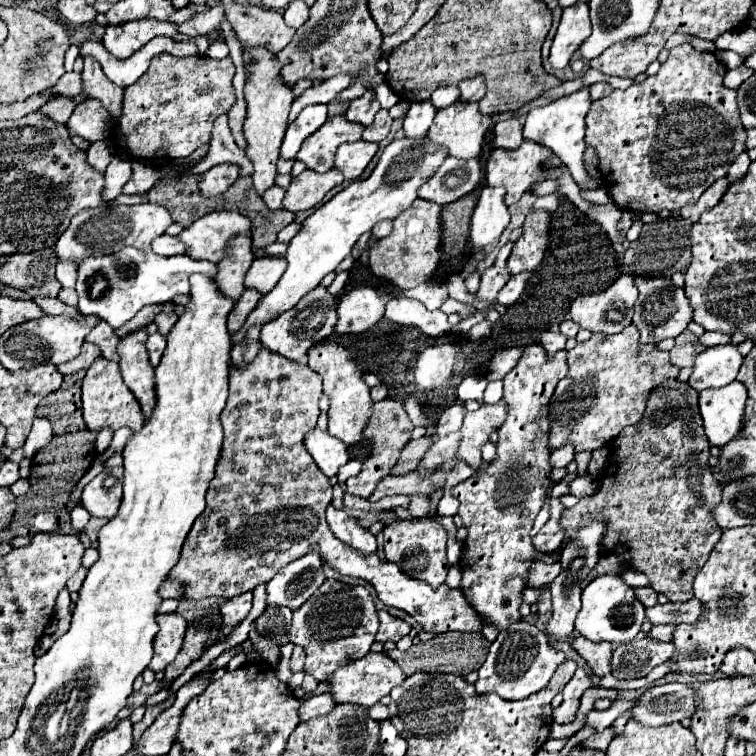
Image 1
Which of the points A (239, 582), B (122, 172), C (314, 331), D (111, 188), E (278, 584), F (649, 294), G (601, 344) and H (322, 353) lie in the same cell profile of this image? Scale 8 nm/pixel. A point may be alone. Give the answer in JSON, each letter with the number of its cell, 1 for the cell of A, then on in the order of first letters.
{"A":1,"B":2,"C":3,"D":2,"E":4,"F":5,"G":6,"H":7}

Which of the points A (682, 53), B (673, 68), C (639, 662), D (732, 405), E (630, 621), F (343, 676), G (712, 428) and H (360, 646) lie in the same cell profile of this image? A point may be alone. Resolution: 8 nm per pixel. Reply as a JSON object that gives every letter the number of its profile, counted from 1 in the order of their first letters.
{"A":1,"B":1,"C":2,"D":3,"E":4,"F":5,"G":3,"H":6}

